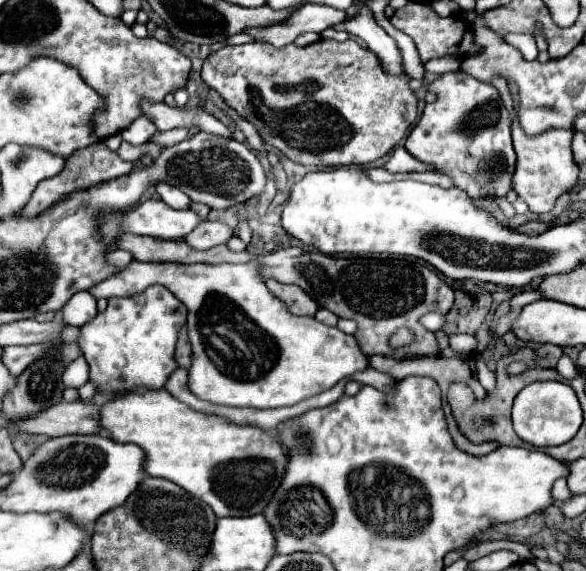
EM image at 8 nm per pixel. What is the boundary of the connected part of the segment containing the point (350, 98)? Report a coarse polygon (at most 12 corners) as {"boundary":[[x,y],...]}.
{"boundary":[[355,40],[227,45],[201,76],[303,166],[375,162],[411,78]]}

